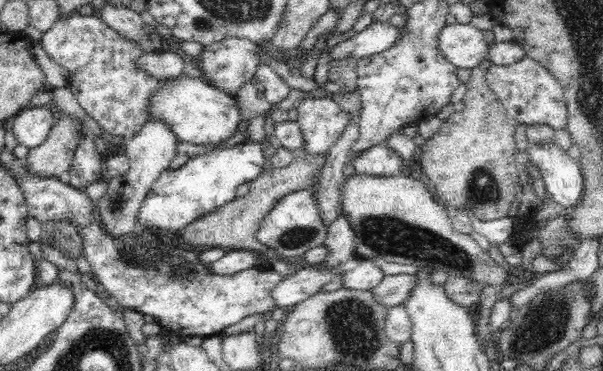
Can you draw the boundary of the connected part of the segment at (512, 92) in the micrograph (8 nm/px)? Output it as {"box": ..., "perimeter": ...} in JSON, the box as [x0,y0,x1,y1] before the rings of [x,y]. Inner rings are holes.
{"box":[485,55,569,132],"perimeter":[[[525,55],[521,60],[509,66],[490,64],[485,72],[485,79],[493,89],[500,106],[517,124],[527,127],[533,124],[547,124],[556,132],[561,128],[566,128],[569,116],[564,88],[539,61]]]}

